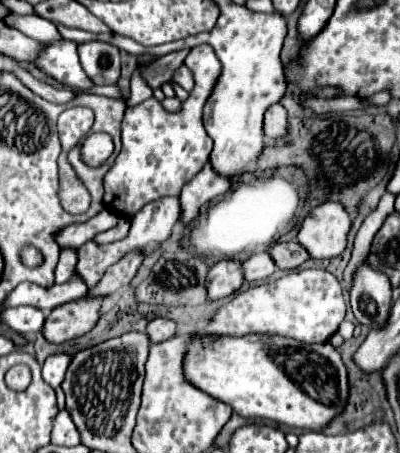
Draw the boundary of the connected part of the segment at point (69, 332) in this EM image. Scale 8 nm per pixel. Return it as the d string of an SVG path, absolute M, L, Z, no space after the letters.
M81 298L57 306L47 316L41 334L45 336L45 340L57 344L87 334L99 318L101 302L103 298Z

